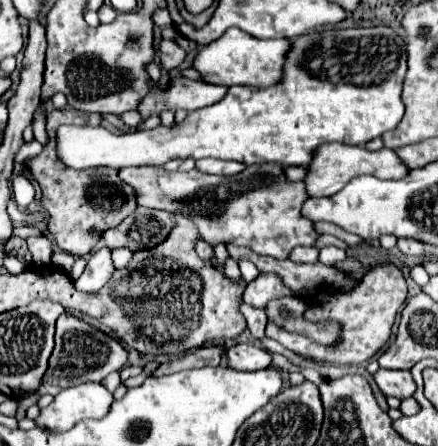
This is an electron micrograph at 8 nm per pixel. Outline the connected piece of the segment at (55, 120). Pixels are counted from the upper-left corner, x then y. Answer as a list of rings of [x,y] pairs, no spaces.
[[[52,110],[46,122],[46,132],[50,138],[48,144],[44,146],[40,156],[25,163],[26,168],[34,176],[34,180],[42,188],[42,206],[48,212],[50,238],[58,244],[61,250],[72,256],[88,254],[106,230],[118,226],[126,216],[130,216],[136,210],[134,188],[126,186],[126,182],[120,182],[118,170],[108,168],[108,166],[90,168],[90,170],[74,170],[66,166],[56,154],[56,130],[60,124],[98,126],[100,122],[102,122],[100,114],[86,114],[78,110]]]

